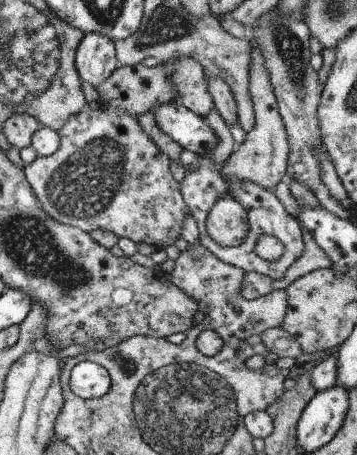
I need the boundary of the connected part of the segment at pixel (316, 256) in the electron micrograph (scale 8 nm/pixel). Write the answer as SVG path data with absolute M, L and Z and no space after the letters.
M298 224L302 239L304 242L304 249L298 259L295 259L290 266L290 273L288 278L294 280L295 278L302 277L303 274L310 273L311 270L331 268L331 262L329 258L323 254L323 250L315 244L313 236L301 228L301 224Z

